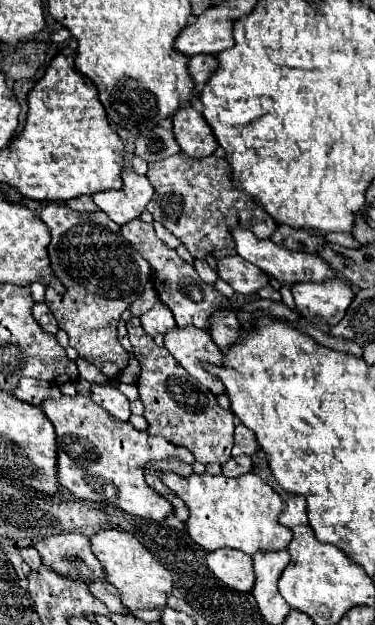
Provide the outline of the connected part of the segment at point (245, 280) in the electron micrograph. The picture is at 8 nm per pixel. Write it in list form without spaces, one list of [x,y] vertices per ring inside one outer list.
[[[224,256],[218,260],[218,274],[240,294],[256,294],[268,284],[268,276],[240,256]]]

